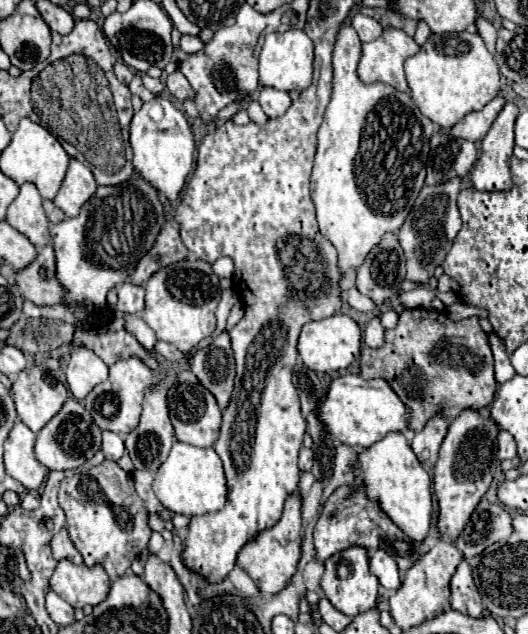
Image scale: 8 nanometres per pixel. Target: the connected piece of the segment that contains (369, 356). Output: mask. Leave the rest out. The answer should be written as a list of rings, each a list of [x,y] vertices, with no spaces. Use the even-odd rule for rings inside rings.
[[[426,308],[404,310],[400,314],[398,326],[394,330],[386,330],[384,338],[386,338],[384,346],[380,346],[376,350],[372,350],[368,346],[362,348],[360,374],[366,380],[382,378],[392,386],[392,390],[400,396],[404,406],[410,410],[408,428],[412,432],[420,432],[424,428],[424,424],[436,412],[444,412],[444,416],[448,416],[448,420],[454,420],[464,408],[482,410],[488,404],[492,404],[494,392],[498,390],[498,384],[494,380],[494,358],[490,352],[488,338],[478,324],[478,316],[452,322],[444,312],[432,312]]]

